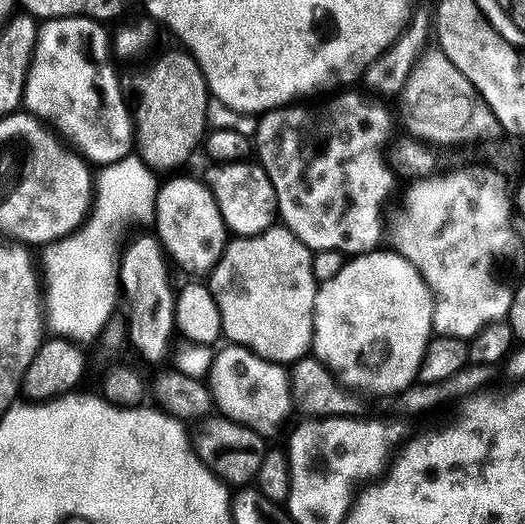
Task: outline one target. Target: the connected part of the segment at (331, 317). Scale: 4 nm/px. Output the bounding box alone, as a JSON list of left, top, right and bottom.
[311,250,434,394]

